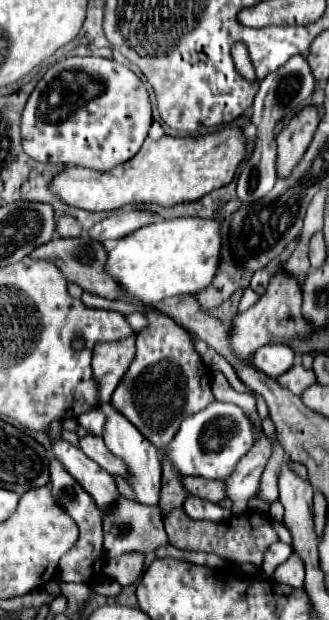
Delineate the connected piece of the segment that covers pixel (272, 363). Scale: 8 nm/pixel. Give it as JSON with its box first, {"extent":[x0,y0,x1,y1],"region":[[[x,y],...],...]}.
{"extent":[253,344,293,378],"region":[[[271,344],[271,346],[263,346],[263,350],[259,350],[253,356],[253,366],[267,374],[269,378],[277,378],[279,374],[287,372],[293,366],[293,350],[289,346],[283,344]]]}

